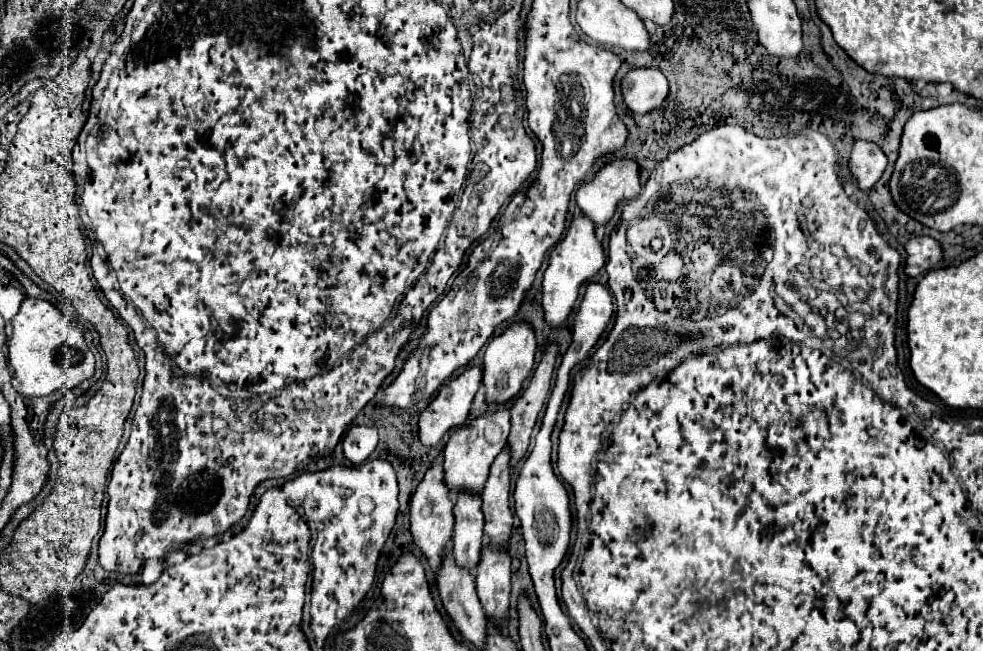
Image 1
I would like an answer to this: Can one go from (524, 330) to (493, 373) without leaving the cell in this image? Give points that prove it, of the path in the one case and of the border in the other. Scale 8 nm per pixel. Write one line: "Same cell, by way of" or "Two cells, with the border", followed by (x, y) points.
Same cell, by way of (513, 352)

